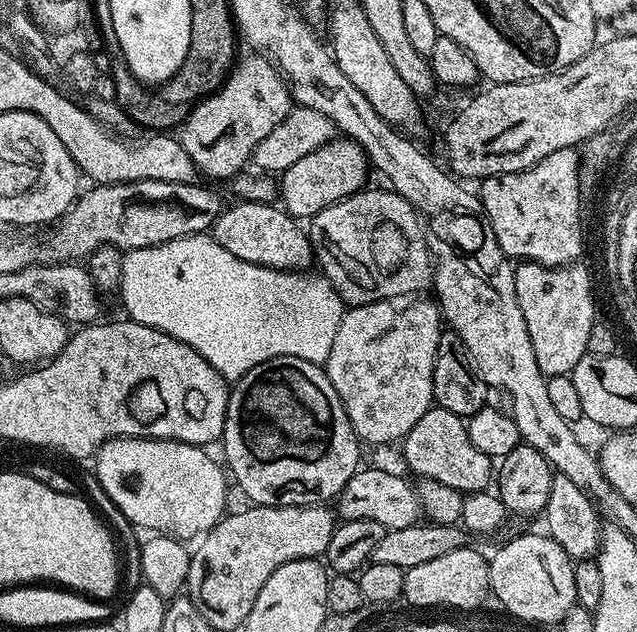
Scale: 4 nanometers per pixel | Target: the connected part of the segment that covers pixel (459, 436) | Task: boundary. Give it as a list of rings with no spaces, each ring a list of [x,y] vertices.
[[[433,405],[401,441],[403,459],[420,480],[431,480],[462,493],[486,491],[493,483],[493,460],[469,441],[466,422],[449,409]]]

